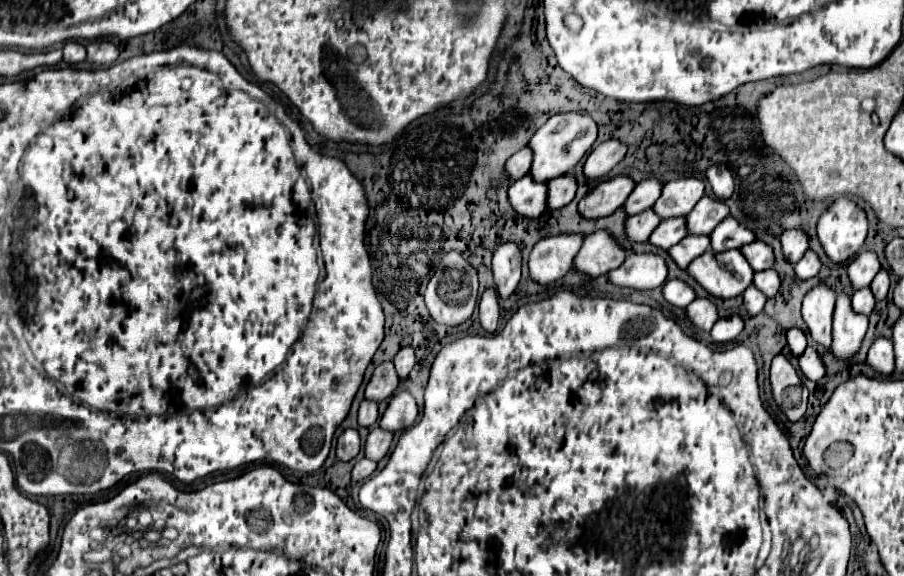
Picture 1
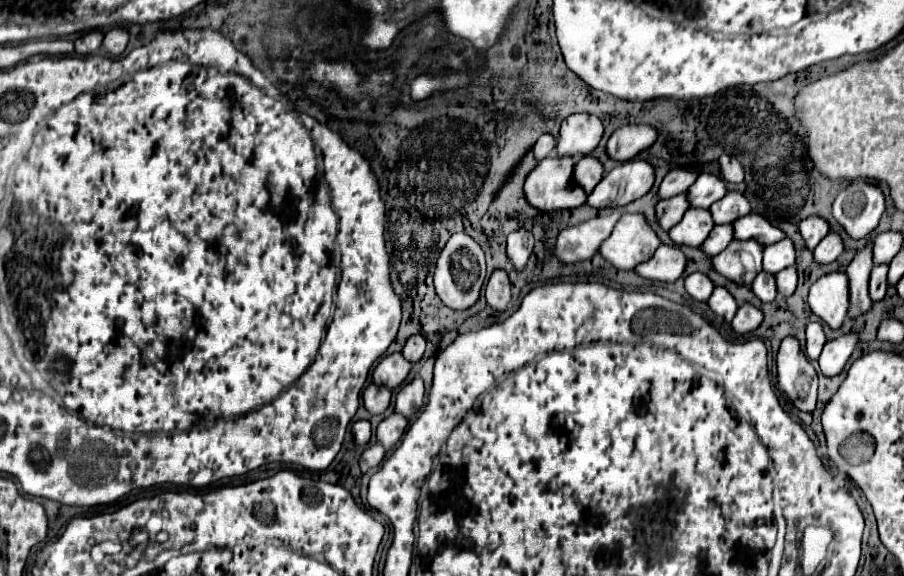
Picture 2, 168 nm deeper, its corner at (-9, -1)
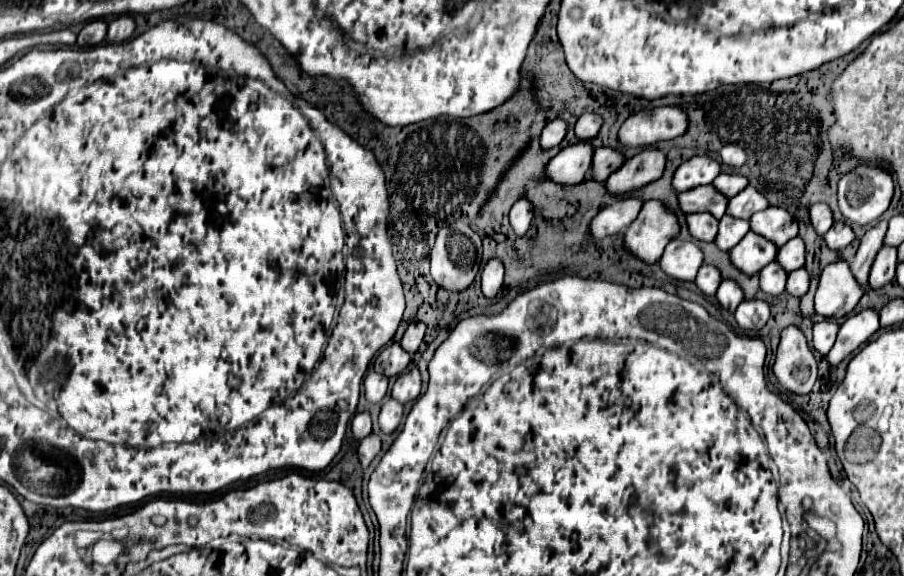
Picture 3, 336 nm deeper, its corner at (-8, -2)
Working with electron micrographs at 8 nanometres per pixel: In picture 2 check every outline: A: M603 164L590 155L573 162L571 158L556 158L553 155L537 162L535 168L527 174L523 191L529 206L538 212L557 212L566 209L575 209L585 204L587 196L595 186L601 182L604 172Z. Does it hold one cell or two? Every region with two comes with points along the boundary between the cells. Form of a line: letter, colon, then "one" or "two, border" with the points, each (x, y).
A: two, border (575, 162), (572, 176), (574, 181), (588, 195)

